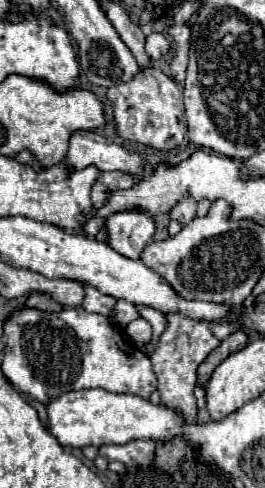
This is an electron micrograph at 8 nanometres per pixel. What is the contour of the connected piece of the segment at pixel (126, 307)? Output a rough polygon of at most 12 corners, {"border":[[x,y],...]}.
{"border":[[120,299],[110,319],[120,327],[140,317],[136,305]]}

